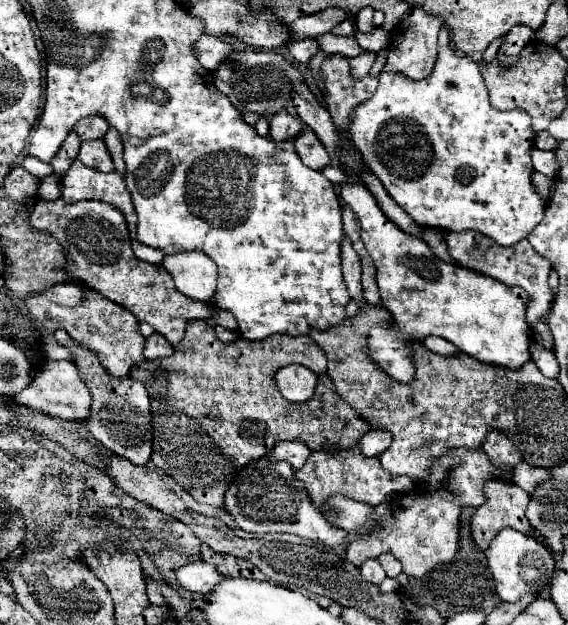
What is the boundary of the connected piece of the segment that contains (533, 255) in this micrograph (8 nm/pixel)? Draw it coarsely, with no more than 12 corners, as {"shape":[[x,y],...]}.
{"shape":[[478,231],[446,233],[462,267],[530,295],[530,327],[550,311],[552,267],[528,239],[502,247]]}

